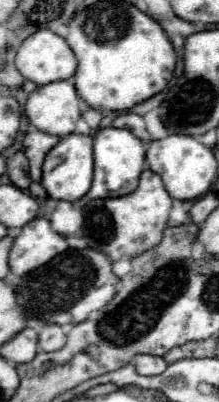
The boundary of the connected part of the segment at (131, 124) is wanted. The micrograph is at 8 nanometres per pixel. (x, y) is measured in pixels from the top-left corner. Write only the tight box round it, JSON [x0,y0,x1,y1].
[113,112,151,142]

